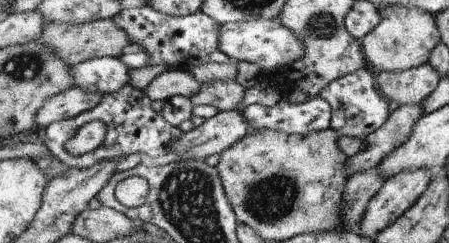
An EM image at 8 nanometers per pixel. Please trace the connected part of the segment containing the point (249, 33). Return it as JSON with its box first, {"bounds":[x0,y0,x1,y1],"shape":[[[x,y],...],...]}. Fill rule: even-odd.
{"bounds":[219,18,307,71],"shape":[[[252,18],[243,22],[228,22],[222,25],[222,33],[219,35],[219,49],[229,58],[236,62],[256,63],[263,71],[291,65],[297,59],[303,58],[307,53],[303,43],[296,33],[280,25],[275,19]]]}

